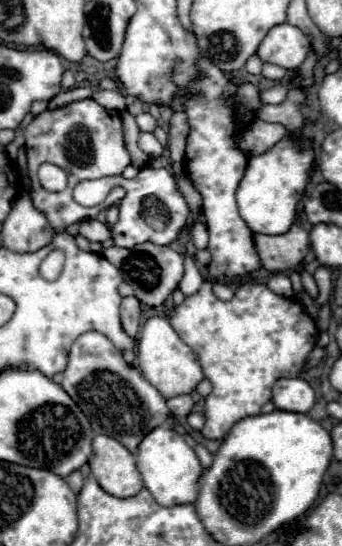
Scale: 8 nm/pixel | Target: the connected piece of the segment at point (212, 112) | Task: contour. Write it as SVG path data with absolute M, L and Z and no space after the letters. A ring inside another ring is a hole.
M201 59L199 67L203 75L191 83L189 101L185 103L185 113L189 115L191 133L187 139L187 155L185 155L185 171L193 181L195 189L203 197L203 215L207 219L209 229L209 253L211 265L209 273L213 277L237 277L251 273L261 267L259 255L253 245L253 233L241 219L235 203L237 185L247 167L247 155L235 149L235 133L239 127L235 125L235 109L227 103L227 97L233 95L235 85L223 75L221 69L213 67L213 63Z

